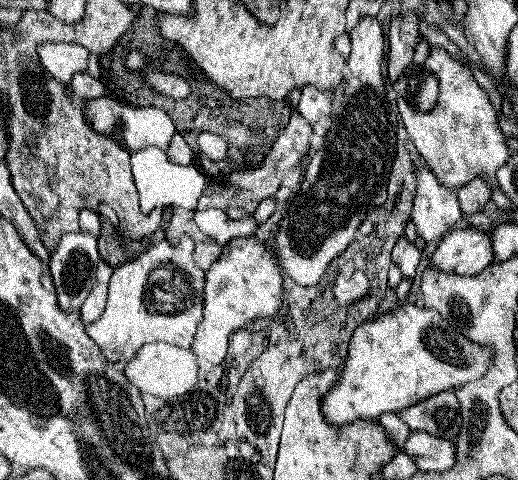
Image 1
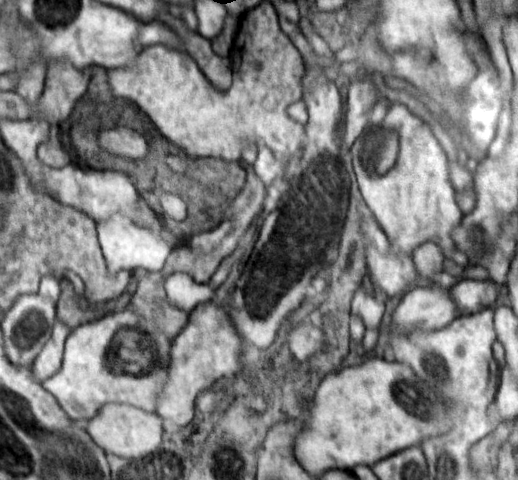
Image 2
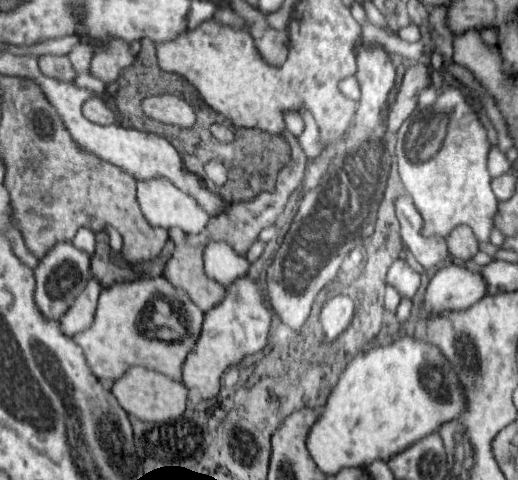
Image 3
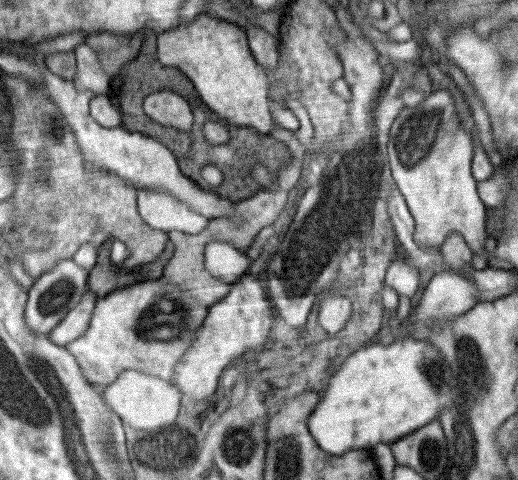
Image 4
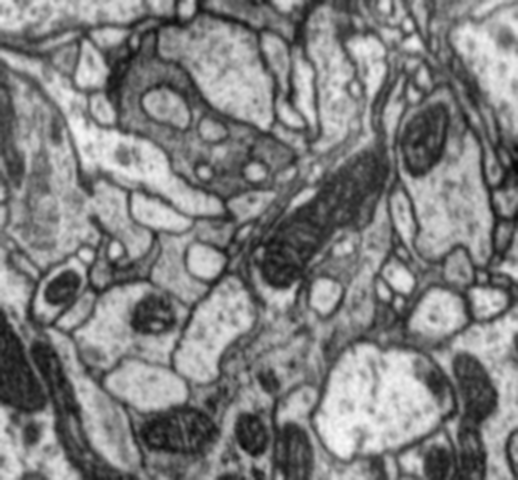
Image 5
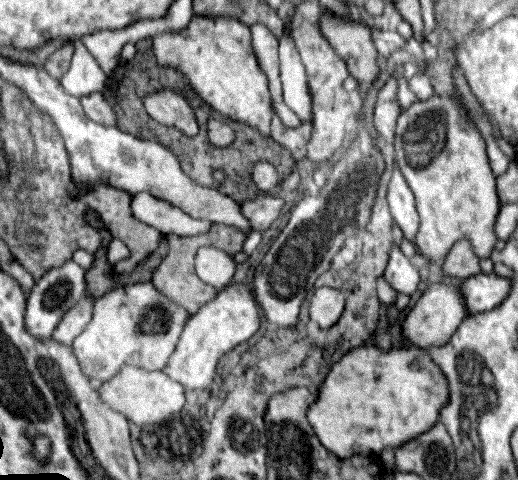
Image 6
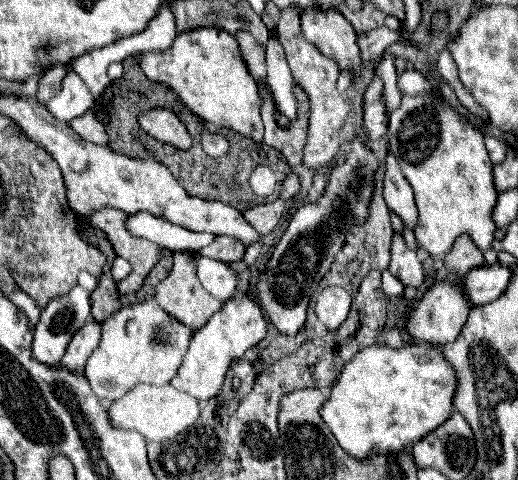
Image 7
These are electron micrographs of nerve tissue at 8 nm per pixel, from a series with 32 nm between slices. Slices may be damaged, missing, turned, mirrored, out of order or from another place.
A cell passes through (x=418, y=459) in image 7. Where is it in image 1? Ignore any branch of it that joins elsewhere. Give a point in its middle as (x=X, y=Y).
(x=438, y=414)

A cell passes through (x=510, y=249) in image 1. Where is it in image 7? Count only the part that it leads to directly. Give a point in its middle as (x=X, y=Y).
(x=483, y=285)

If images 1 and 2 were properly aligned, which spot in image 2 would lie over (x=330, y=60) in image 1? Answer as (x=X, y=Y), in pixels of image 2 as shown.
(x=286, y=127)

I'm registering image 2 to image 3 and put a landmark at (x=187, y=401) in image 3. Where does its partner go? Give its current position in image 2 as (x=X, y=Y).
(x=161, y=431)

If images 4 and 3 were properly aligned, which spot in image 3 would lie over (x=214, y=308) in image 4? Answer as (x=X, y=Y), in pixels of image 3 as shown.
(x=208, y=314)

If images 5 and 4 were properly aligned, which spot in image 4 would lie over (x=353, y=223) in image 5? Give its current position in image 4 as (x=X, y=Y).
(x=356, y=228)

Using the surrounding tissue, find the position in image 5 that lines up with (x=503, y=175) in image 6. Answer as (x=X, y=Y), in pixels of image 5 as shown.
(x=499, y=189)

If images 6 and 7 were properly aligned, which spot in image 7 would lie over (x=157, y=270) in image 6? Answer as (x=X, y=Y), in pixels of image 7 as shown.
(x=162, y=285)

